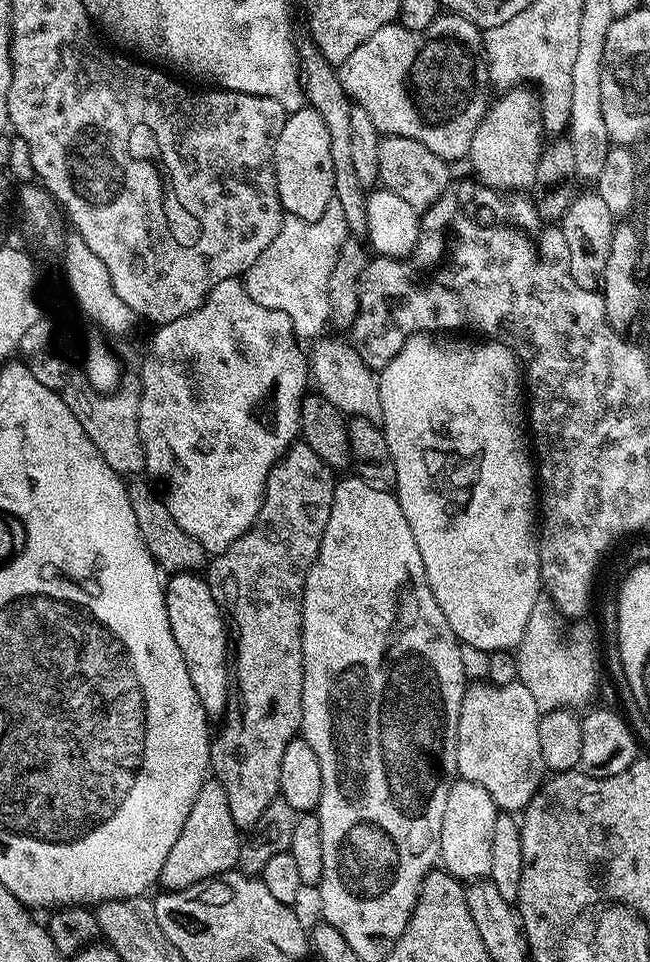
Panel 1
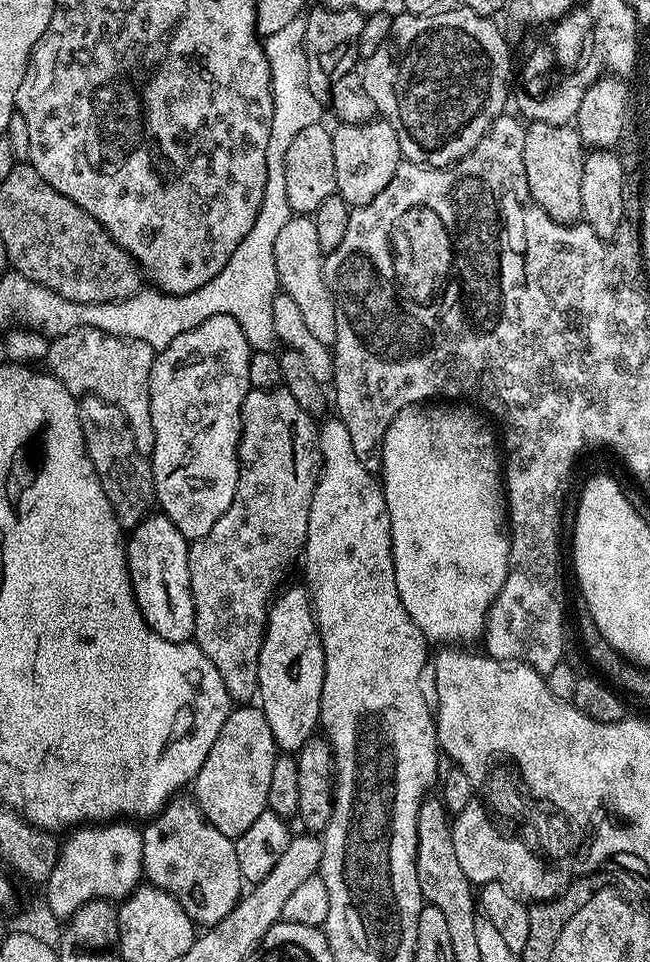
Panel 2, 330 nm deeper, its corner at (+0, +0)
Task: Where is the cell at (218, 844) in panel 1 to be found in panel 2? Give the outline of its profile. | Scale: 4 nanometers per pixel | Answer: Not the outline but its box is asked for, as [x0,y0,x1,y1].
[194,706,277,838]

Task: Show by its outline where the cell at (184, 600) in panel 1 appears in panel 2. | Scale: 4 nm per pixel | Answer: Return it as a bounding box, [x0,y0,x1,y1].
[126,514,196,644]

